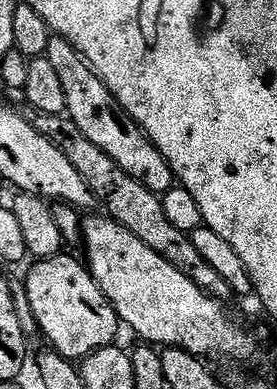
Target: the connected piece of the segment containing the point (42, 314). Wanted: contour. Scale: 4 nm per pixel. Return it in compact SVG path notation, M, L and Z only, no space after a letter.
M59 255L31 264L30 274L24 277L26 294L38 320L43 338L51 341L53 352L61 357L81 359L92 351L115 344L120 322L110 300L94 282L94 276L81 260Z

